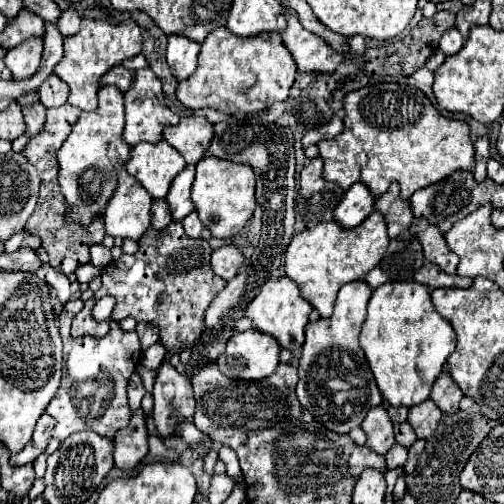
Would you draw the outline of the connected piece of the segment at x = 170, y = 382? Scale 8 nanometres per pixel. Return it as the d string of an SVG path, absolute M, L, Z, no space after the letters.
M163 361L163 365L157 369L153 399L153 419L163 439L173 437L175 427L183 419L193 419L195 399L191 393L191 381L187 375L177 373L169 361Z

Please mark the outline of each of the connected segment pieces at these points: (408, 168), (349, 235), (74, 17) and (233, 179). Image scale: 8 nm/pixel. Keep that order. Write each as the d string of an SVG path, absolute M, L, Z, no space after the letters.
M399 83L367 85L357 91L347 93L343 107L345 107L343 133L333 139L325 139L325 141L317 143L319 155L325 161L323 177L327 181L339 183L343 189L349 189L355 181L363 181L371 189L373 197L381 197L389 189L391 181L399 181L401 197L411 199L411 195L417 189L433 185L441 179L445 179L447 175L451 175L453 171L457 171L457 169L473 171L473 167L475 167L475 149L473 149L473 141L469 137L469 125L461 119L443 117L433 107L429 97L423 91L419 91L417 87L399 85Z
M373 211L361 225L353 229L341 227L337 221L323 221L303 233L295 235L285 253L285 273L299 285L301 297L307 299L321 317L333 313L337 291L343 283L363 279L385 255L389 245L387 225L383 213Z
M65 9L57 21L57 27L59 27L61 35L67 37L67 35L75 35L79 31L79 23L81 23L79 13L75 13L75 9Z
M203 157L197 163L197 175L191 187L191 199L203 225L213 237L225 239L237 235L251 219L255 209L255 173L249 165L239 165L215 157Z

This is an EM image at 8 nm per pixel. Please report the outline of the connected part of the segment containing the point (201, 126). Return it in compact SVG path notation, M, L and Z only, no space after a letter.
M203 115L181 117L177 125L167 125L163 129L163 139L173 145L187 163L197 163L203 157L209 141L213 137L213 125L209 125Z

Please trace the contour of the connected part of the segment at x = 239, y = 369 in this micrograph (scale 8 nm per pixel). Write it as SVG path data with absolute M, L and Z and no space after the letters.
M249 329L245 333L235 333L225 351L219 355L217 365L223 375L231 379L265 379L279 365L281 345L275 337Z

